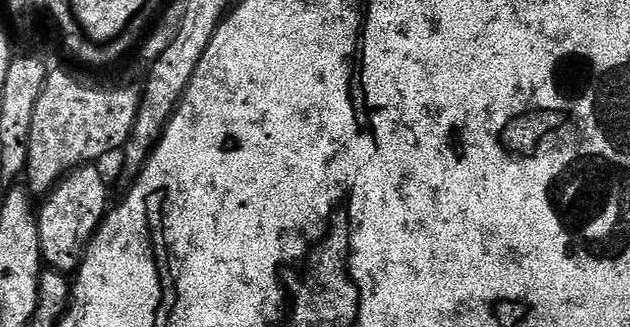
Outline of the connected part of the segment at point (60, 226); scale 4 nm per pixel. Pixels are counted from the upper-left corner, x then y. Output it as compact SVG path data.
M97 165L77 167L44 196L42 203L45 204L40 204L37 224L41 257L46 268L73 273L81 266L93 234L111 207L109 187L99 168Z

